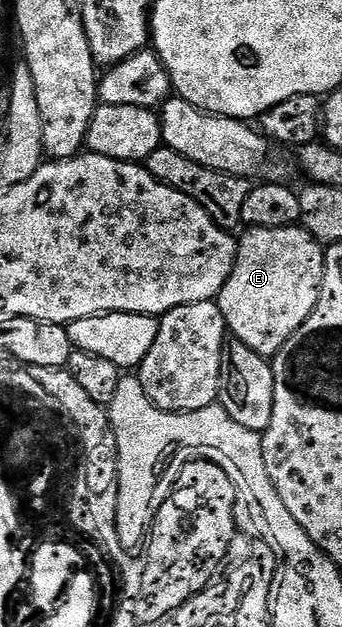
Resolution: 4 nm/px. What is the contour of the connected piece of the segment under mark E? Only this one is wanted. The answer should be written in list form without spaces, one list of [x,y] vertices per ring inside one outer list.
[[[301,225],[280,229],[252,227],[243,230],[238,239],[238,256],[232,269],[232,277],[228,277],[216,300],[220,313],[224,313],[227,332],[237,342],[248,345],[248,349],[256,353],[267,357],[277,355],[288,337],[292,337],[292,333],[296,333],[296,329],[300,329],[300,325],[304,325],[304,321],[308,321],[308,317],[316,309],[325,268],[326,252],[323,244],[310,236]]]

